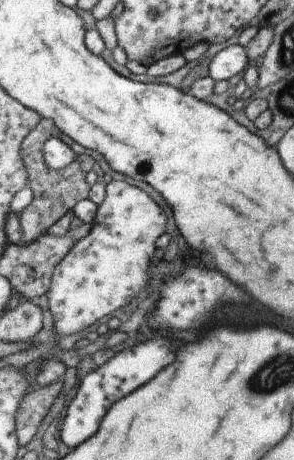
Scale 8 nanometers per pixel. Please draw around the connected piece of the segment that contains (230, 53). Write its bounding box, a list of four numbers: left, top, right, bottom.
[208,44,249,81]

